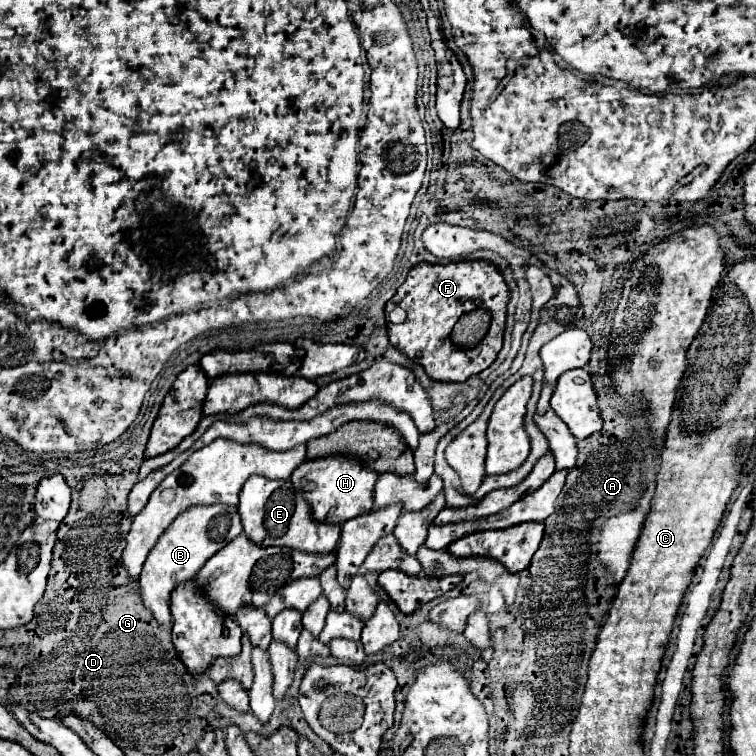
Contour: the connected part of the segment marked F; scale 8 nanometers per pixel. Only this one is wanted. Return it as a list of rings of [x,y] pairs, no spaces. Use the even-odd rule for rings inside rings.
[[[462,261],[450,265],[420,263],[408,273],[404,285],[386,303],[386,313],[390,313],[394,307],[406,309],[404,323],[400,325],[388,323],[388,339],[410,361],[420,363],[426,375],[432,377],[432,381],[466,381],[468,377],[484,371],[496,359],[502,347],[506,303],[508,303],[508,287],[500,271],[492,263],[484,263],[484,261],[474,261],[474,263]],[[484,309],[492,313],[492,323],[490,323],[490,313]],[[450,331],[452,331],[452,341],[448,339]]]

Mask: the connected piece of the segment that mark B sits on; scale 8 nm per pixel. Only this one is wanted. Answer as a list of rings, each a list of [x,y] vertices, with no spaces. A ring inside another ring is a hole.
[[[208,505],[208,507],[192,507],[178,517],[172,527],[160,537],[154,545],[152,553],[144,563],[144,569],[138,577],[138,591],[144,607],[156,617],[160,625],[168,625],[172,621],[170,615],[170,593],[196,577],[196,573],[204,567],[204,563],[228,545],[232,539],[242,535],[242,523],[238,517],[238,509],[232,505]]]

